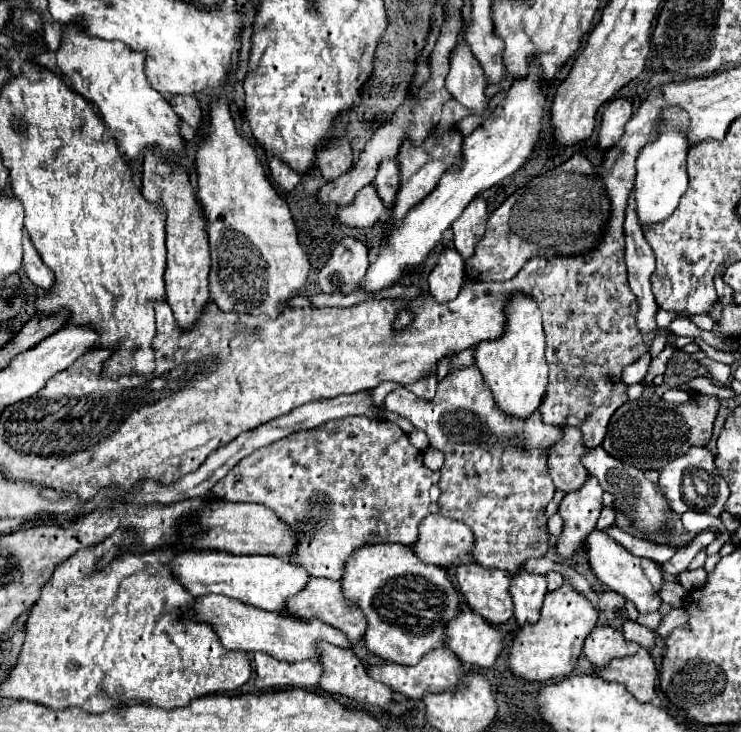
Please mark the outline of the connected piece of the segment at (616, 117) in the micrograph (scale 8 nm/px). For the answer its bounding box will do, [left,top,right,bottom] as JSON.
[599,97,633,151]

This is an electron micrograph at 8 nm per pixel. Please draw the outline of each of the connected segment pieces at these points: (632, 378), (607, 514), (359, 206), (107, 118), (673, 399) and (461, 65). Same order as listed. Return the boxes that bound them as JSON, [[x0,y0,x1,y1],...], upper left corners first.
[[623,353,651,385],[597,505,615,529],[335,185,385,229],[57,21,183,159],[663,387,691,403],[447,43,489,115]]

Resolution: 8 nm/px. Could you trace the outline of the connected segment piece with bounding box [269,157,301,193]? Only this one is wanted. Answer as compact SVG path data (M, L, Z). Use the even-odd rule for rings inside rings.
M271 157L269 169L271 169L271 179L275 181L275 185L277 185L279 189L287 191L287 193L289 193L289 191L299 183L299 179L301 179L301 175L299 175L297 171L293 171L287 163L283 163L279 157Z

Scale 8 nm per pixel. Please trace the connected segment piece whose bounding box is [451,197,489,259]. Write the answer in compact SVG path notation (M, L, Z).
M475 197L467 209L463 211L463 215L459 219L453 221L451 229L455 233L455 249L461 253L463 259L469 259L469 255L473 255L475 251L475 243L481 241L483 233L485 233L485 223L487 223L487 203L481 197Z

